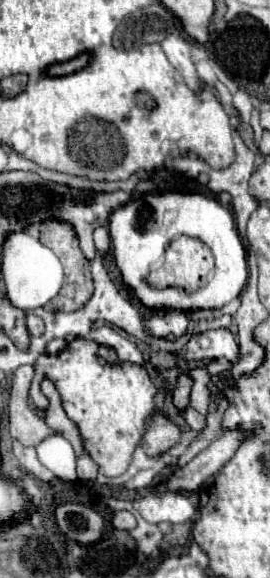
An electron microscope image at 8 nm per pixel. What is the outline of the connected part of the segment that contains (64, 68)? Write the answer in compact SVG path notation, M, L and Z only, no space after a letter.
M81 53L79 57L71 59L71 61L65 61L65 63L55 63L47 69L49 75L69 75L69 73L75 73L79 69L83 69L87 63L89 63L91 55L89 53Z

